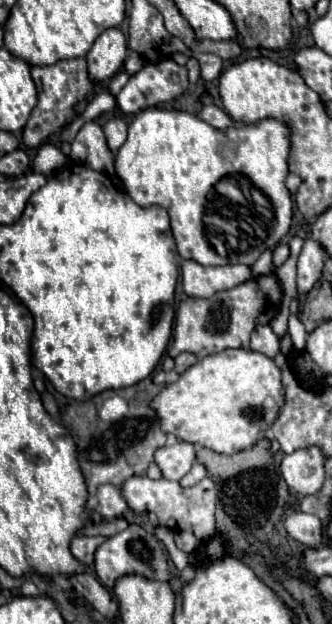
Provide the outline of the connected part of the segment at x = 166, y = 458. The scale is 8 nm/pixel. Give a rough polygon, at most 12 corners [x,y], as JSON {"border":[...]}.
{"border":[[176,442],[156,452],[164,478],[180,480],[196,464],[196,446]]}

